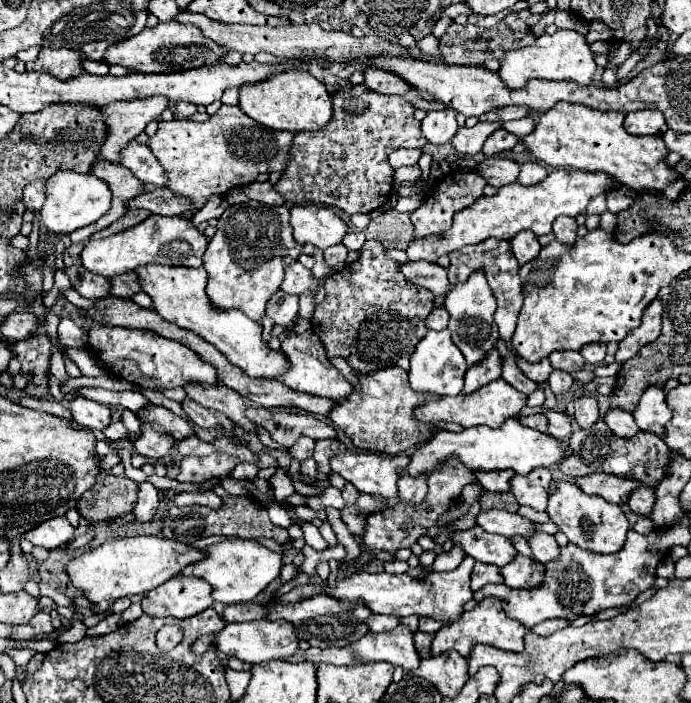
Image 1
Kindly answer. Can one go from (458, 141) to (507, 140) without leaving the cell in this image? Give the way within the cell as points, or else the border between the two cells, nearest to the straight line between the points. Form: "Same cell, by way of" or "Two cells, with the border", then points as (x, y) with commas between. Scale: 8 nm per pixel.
Two cells, with the border (482, 151), (482, 148), (484, 147), (486, 140), (494, 132), (496, 132), (496, 130), (503, 129)

